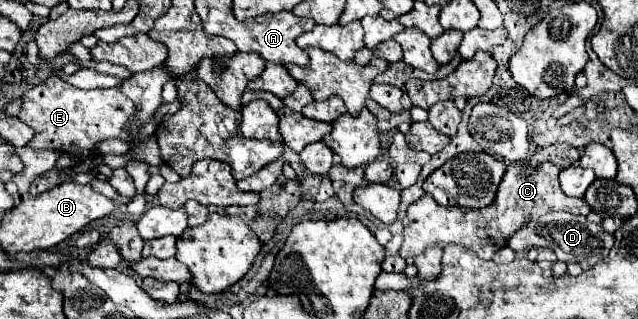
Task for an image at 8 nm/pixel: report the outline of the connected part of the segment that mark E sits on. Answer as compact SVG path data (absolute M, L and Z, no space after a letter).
M50 75L42 85L32 87L28 93L22 95L22 109L18 113L18 119L22 123L26 123L28 127L34 129L34 139L28 143L28 147L32 149L52 149L52 151L60 151L60 153L68 153L76 159L86 159L98 141L102 139L126 139L124 127L126 123L134 117L134 105L132 101L128 101L128 97L122 95L120 89L78 89L70 83L66 83L64 79L60 79L58 75Z

